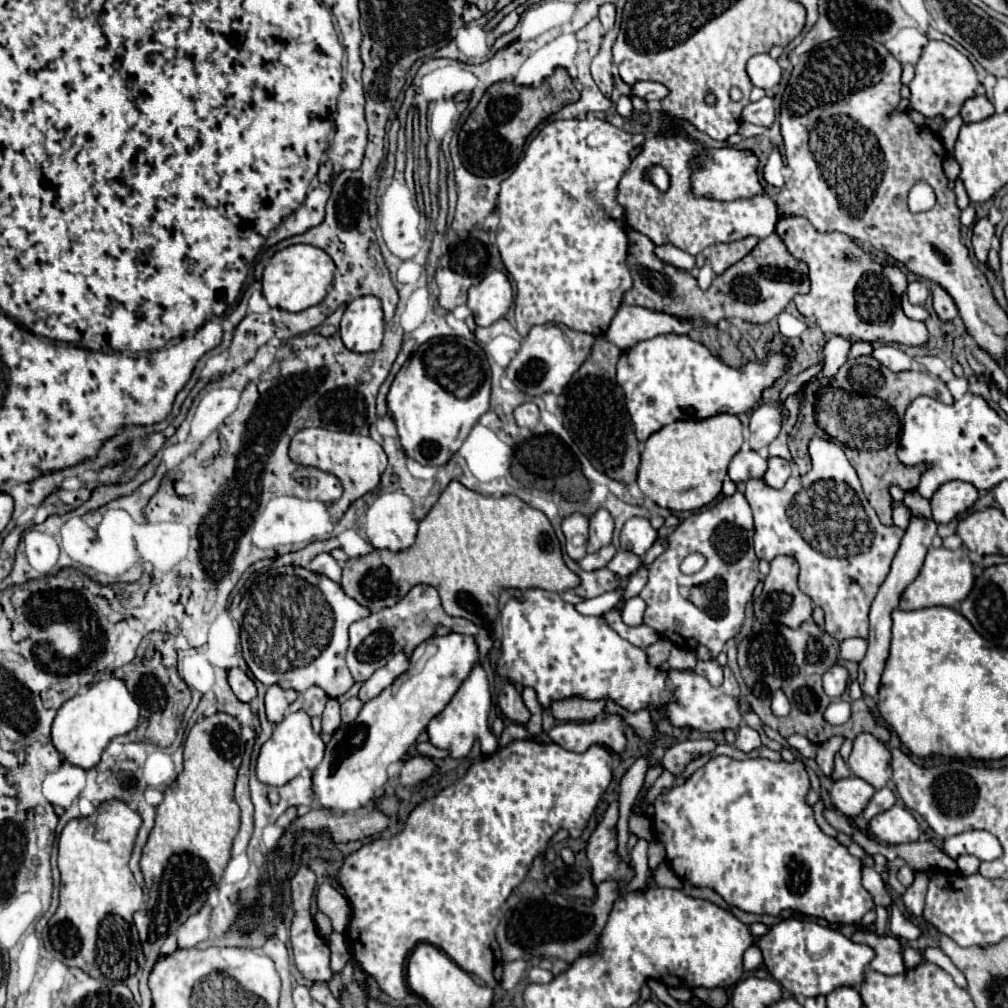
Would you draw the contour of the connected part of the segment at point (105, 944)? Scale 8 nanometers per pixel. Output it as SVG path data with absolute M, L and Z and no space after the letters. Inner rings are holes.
M111 800L103 802L95 814L89 818L77 818L67 822L59 836L59 872L61 872L61 890L59 890L59 908L49 920L49 938L57 952L65 956L67 966L81 968L91 978L99 980L105 986L113 984L125 984L135 994L135 1000L139 1002L139 976L143 970L145 958L141 956L141 944L137 936L137 928L133 924L133 914L137 912L137 906L143 902L141 886L137 886L131 870L129 870L129 858L135 846L137 830L141 826L141 816L133 812L125 802Z

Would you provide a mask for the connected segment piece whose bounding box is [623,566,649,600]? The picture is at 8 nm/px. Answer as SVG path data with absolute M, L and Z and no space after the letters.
M641 566L635 573L629 578L629 583L624 589L623 598L625 600L635 597L640 594L643 587L648 580L649 566Z

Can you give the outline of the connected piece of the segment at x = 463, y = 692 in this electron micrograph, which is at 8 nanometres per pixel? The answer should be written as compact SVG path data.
M475 664L469 676L461 682L449 704L429 722L429 742L441 750L449 750L451 758L465 758L475 741L481 744L482 753L489 755L499 748L497 737L492 733L489 722L489 682L481 664Z

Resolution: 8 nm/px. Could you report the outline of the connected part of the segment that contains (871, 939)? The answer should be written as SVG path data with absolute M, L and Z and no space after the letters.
M855 932L853 934L853 942L865 942L875 950L875 958L869 964L875 972L881 972L885 976L895 976L895 974L903 974L905 966L903 966L903 946L897 938L893 936L877 936L875 932Z

